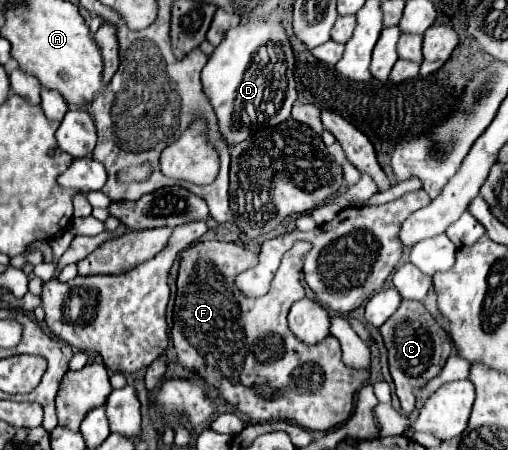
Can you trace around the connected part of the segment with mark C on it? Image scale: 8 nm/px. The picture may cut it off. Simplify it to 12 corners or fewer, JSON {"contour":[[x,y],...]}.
{"contour":[[404,299],[380,327],[406,413],[414,387],[442,371],[444,329]]}

